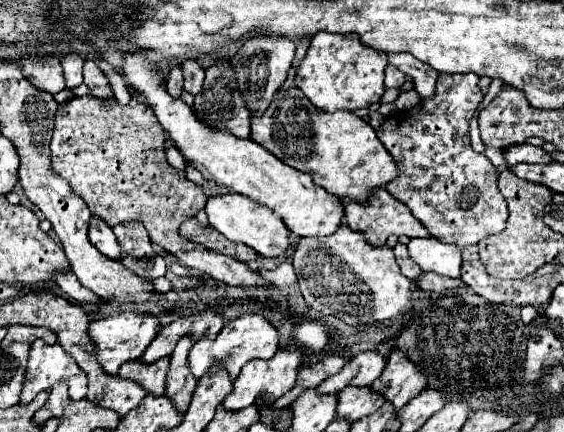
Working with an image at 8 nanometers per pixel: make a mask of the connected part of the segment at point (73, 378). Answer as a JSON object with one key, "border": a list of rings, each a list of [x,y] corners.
{"border":[[[37,339],[29,351],[29,363],[25,369],[25,387],[21,391],[21,405],[31,403],[39,391],[49,391],[57,381],[67,383],[71,399],[83,399],[87,391],[85,373],[65,355],[59,345],[45,345]]]}

